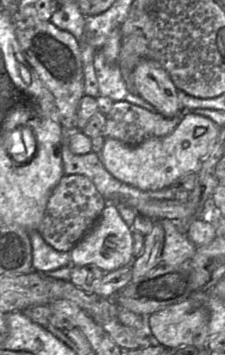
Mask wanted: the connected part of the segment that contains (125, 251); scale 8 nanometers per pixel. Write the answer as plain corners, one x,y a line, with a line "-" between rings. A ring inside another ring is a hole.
107,203
92,229
71,249
71,265
95,265
104,272
116,270
133,262
133,230
122,219
117,204

